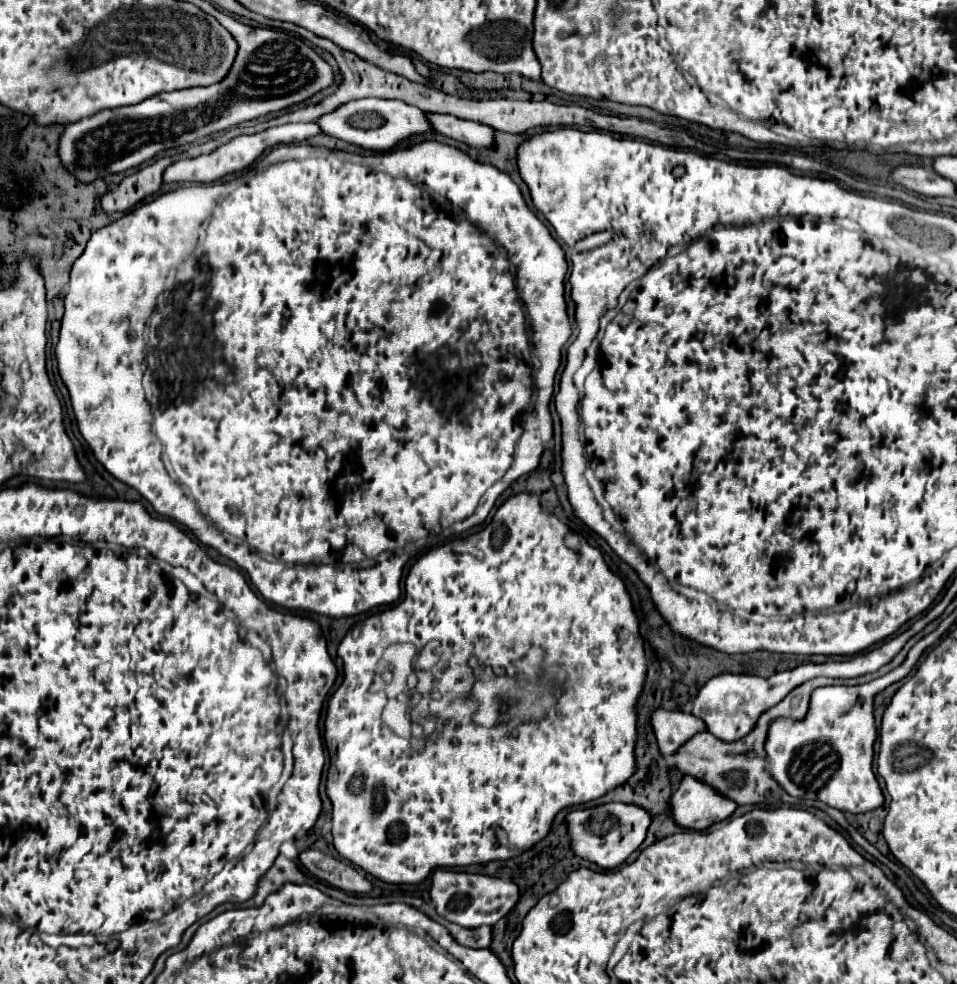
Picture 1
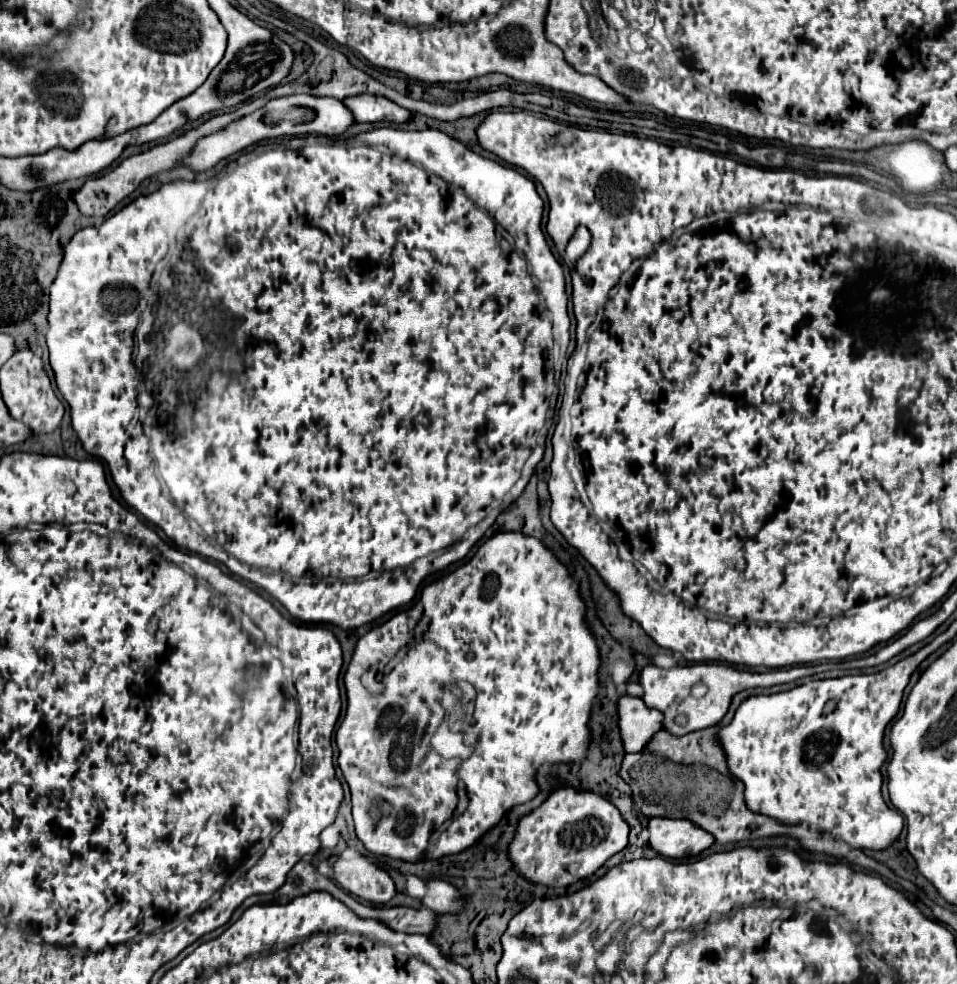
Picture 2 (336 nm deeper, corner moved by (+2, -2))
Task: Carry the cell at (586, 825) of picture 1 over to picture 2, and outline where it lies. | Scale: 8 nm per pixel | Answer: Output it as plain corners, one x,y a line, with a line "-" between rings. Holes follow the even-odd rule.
560,786
532,812
520,818
514,840
508,846
508,860
514,870
532,884
566,888
592,876
610,856
628,844
628,824
620,812
602,796

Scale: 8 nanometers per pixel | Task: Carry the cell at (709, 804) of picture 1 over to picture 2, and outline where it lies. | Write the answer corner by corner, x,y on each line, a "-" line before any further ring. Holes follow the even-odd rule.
652,818
648,822
648,832
648,846
660,856
674,860
698,856
714,842
714,838
704,830
698,830
698,826
670,818

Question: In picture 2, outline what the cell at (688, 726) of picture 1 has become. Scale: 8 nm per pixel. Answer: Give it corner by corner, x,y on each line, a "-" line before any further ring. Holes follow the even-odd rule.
620,696
616,708
620,738
626,752
640,752
650,740
650,734
662,730
662,714
648,708
636,696

